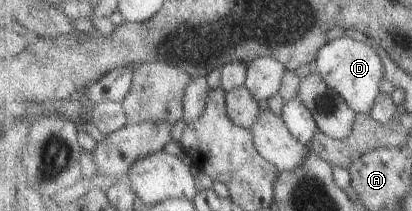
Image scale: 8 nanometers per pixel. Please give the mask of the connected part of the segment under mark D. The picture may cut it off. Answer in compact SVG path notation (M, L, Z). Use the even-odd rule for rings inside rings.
M342 35L325 45L317 55L314 71L321 73L325 83L335 89L357 114L370 113L381 95L381 80L385 78L385 67L375 47Z

